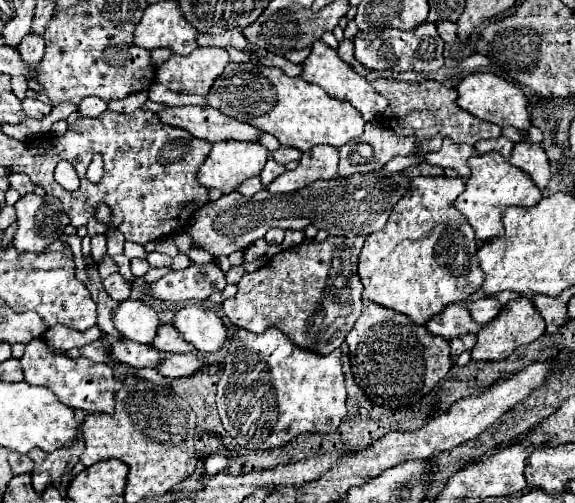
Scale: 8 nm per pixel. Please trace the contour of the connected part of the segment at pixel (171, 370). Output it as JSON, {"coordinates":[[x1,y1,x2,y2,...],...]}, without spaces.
{"coordinates":[[194,353,166,355,164,361,160,361,160,365,156,367,156,371,166,377,186,377,186,375,192,375,194,371,198,371,202,365,204,365,204,361,200,357,196,357]]}

